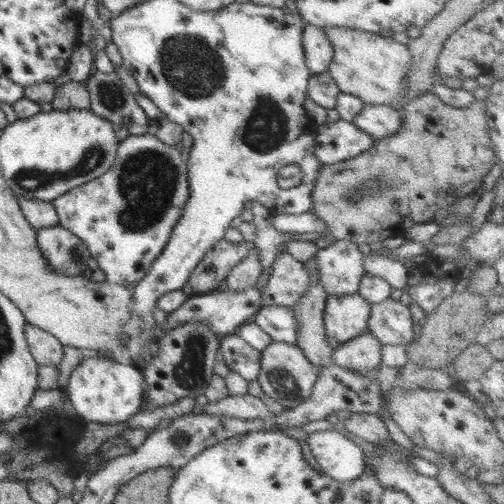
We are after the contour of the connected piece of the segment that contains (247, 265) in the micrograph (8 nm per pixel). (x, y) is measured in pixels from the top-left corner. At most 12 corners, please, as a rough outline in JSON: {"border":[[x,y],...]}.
{"border":[[253,241],[249,253],[236,263],[222,289],[254,287],[263,266]]}

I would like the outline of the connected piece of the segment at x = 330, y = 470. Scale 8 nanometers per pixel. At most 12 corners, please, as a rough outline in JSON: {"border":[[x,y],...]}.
{"border":[[314,431],[310,459],[345,483],[365,473],[362,449],[340,431]]}

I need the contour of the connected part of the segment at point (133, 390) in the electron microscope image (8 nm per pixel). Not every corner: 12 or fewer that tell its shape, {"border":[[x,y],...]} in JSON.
{"border":[[86,353],[64,391],[86,422],[143,410],[139,365]]}

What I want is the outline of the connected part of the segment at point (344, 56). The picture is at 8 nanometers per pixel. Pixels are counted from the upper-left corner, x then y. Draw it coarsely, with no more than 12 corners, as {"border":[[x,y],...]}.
{"border":[[322,26],[338,89],[396,105],[412,71],[390,34]]}

